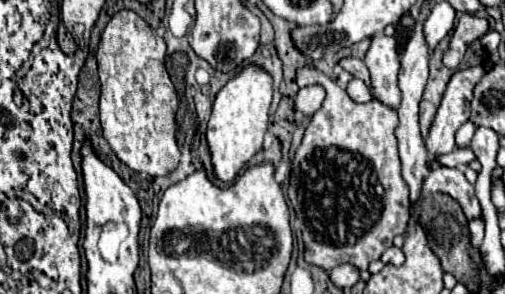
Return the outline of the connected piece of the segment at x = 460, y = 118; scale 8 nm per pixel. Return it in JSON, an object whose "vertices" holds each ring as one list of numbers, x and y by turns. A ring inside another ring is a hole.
{"vertices":[[478,65,464,71,456,71,452,75,438,107,436,119,426,137,426,149,430,155,444,155,456,149,454,135,470,117,470,95,484,73,484,67]]}

